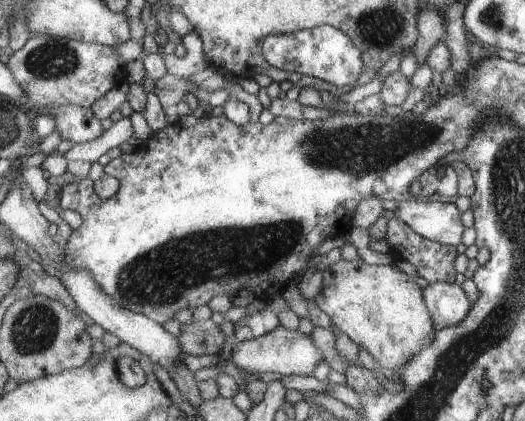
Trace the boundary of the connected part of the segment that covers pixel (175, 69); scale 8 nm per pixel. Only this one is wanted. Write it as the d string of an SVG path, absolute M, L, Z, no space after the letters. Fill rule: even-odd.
M194 33L188 36L187 47L189 52L184 57L178 58L174 54L162 56L167 74L189 78L189 76L193 76L197 72L203 72L207 68L207 62L205 62L201 49L199 49L202 47L202 43Z

